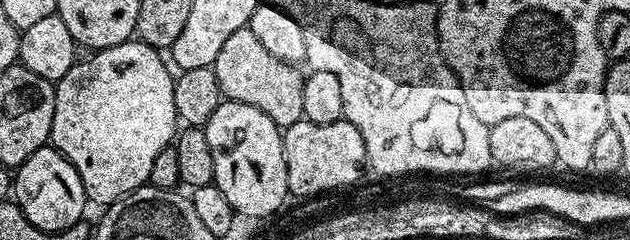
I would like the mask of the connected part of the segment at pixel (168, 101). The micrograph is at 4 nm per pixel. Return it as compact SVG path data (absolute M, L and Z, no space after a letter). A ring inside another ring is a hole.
M130 38L124 40L122 44L116 44L110 48L102 48L94 51L90 60L82 59L80 62L73 64L71 70L67 70L67 74L63 74L61 80L55 84L55 118L51 122L51 134L49 135L52 147L58 152L62 152L64 156L71 162L71 166L75 166L75 170L79 174L79 178L85 187L86 197L90 201L93 200L100 206L108 206L122 200L127 194L131 194L136 188L142 188L144 184L149 183L149 175L151 174L151 166L155 163L155 158L160 152L174 143L175 137L179 131L179 121L177 119L177 111L175 110L175 94L173 93L174 73L169 73L170 65L161 61L162 53L158 49L147 46L142 40Z

